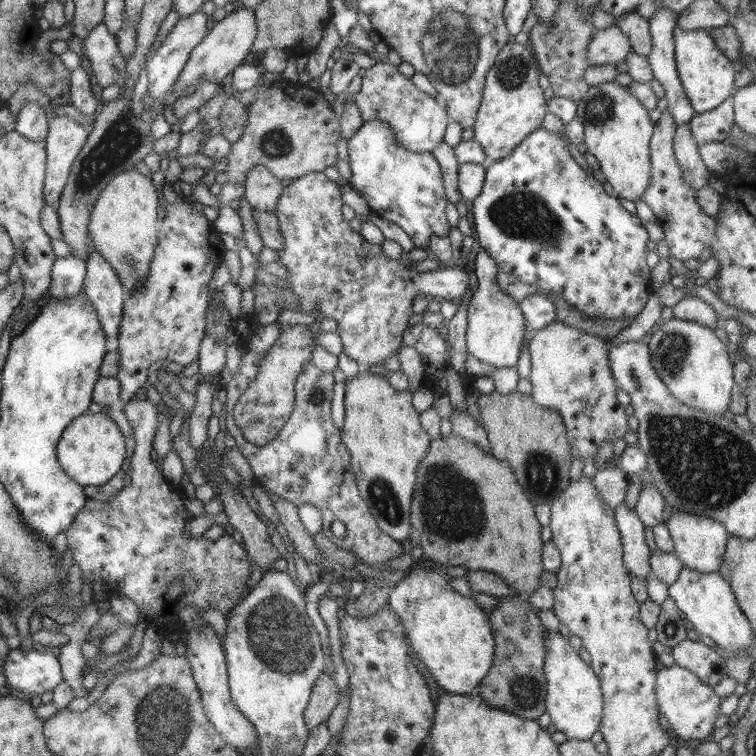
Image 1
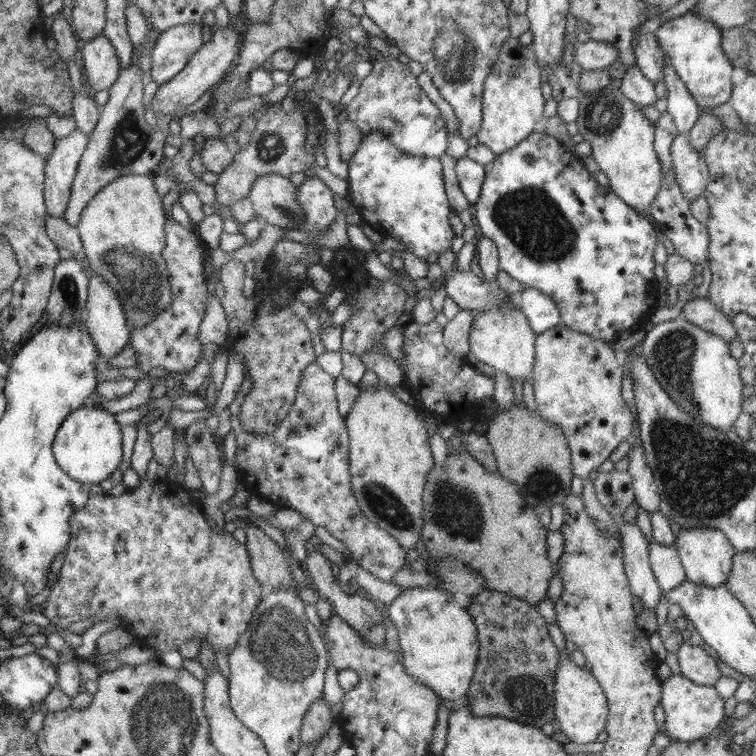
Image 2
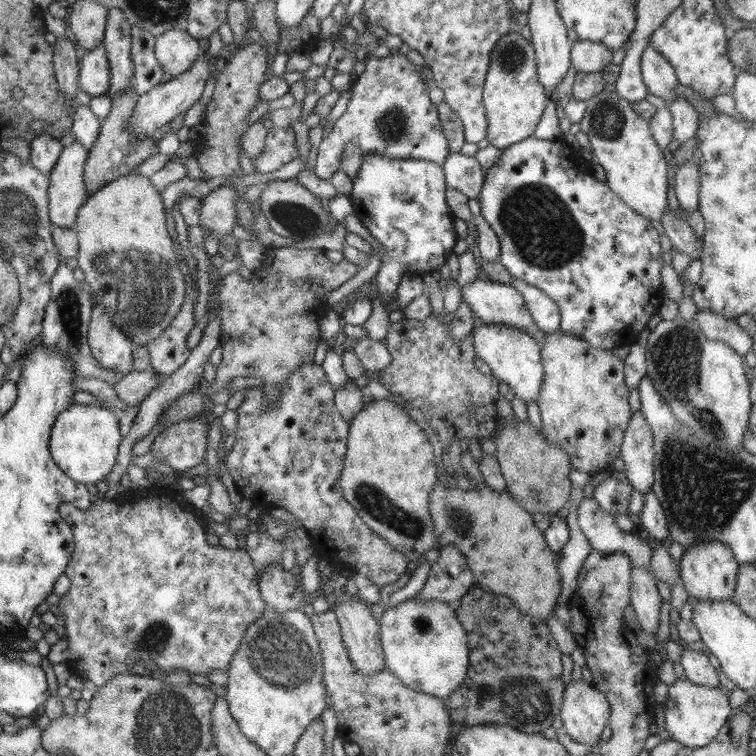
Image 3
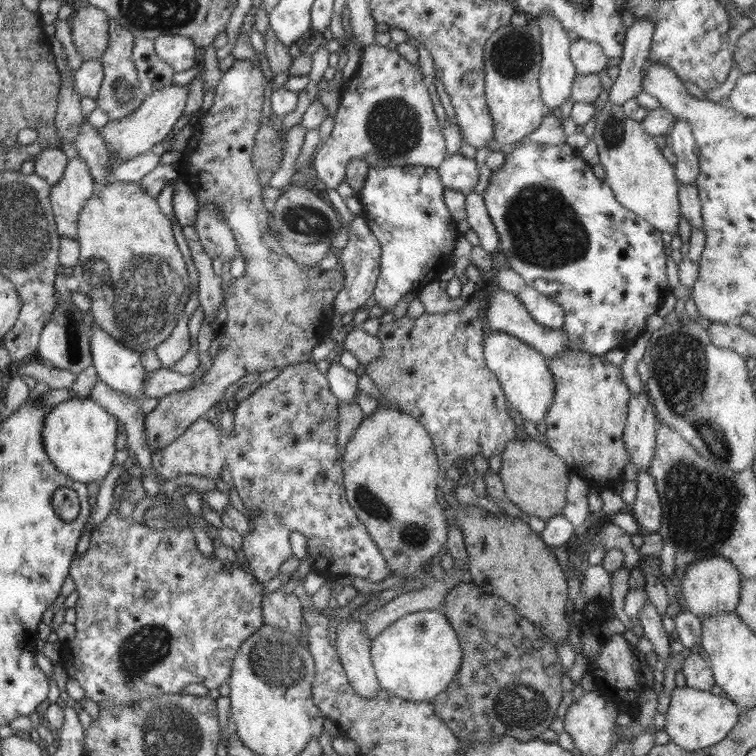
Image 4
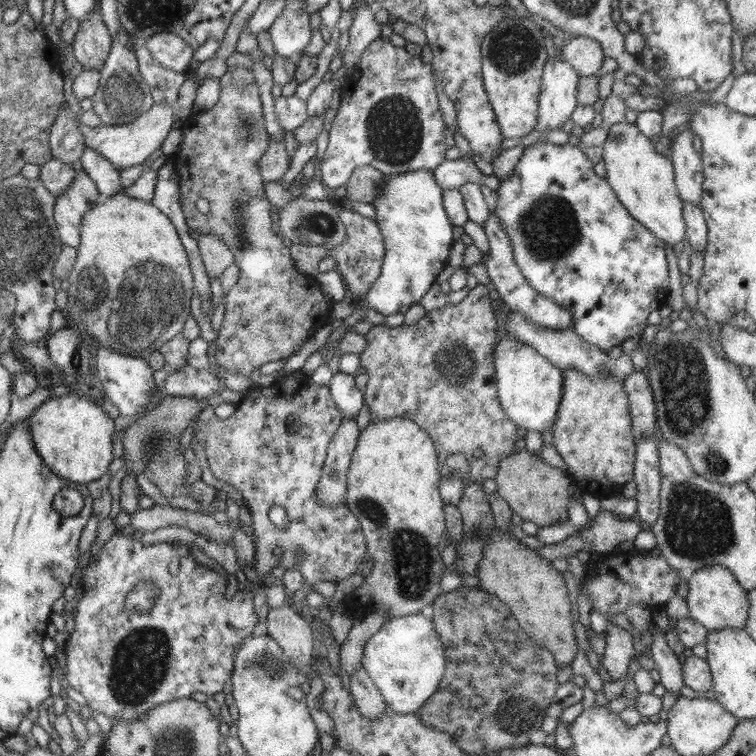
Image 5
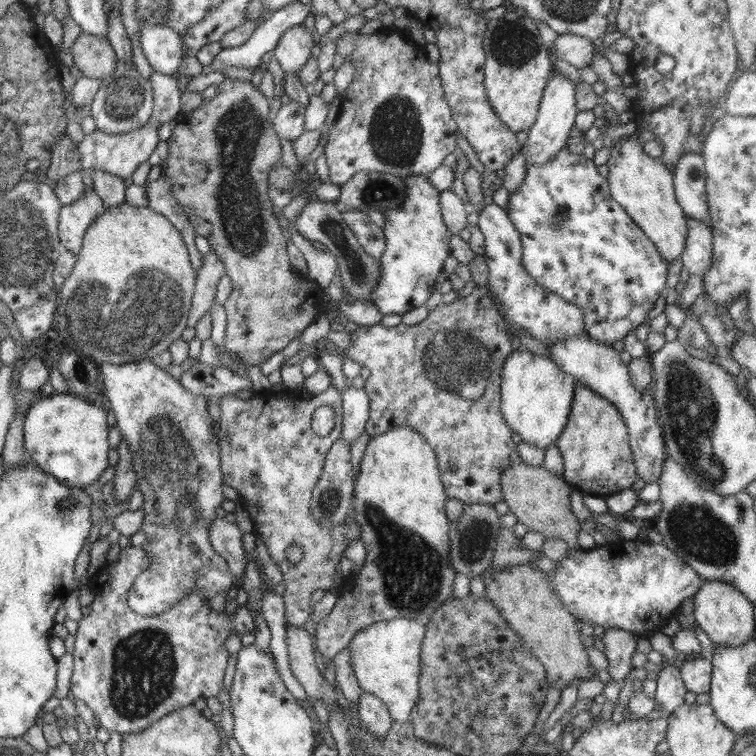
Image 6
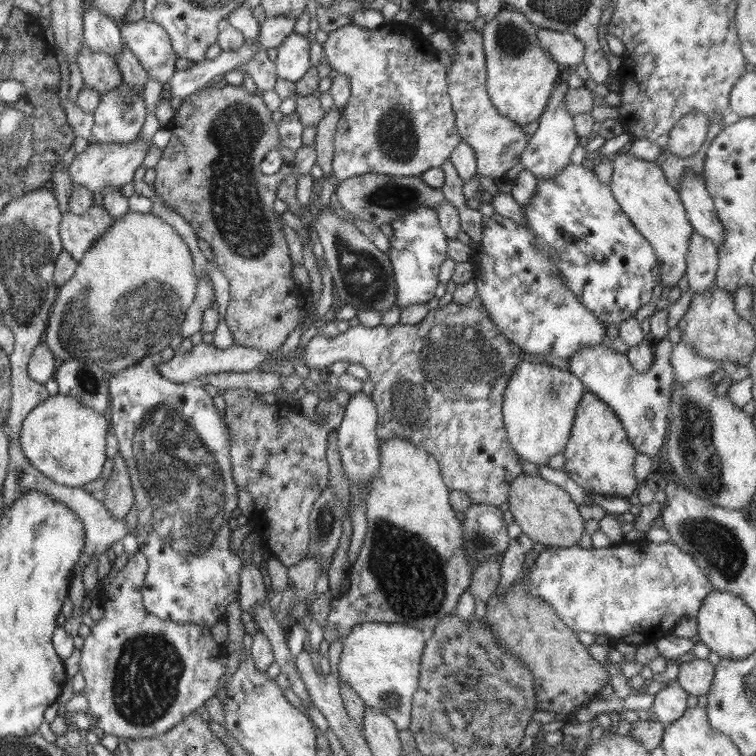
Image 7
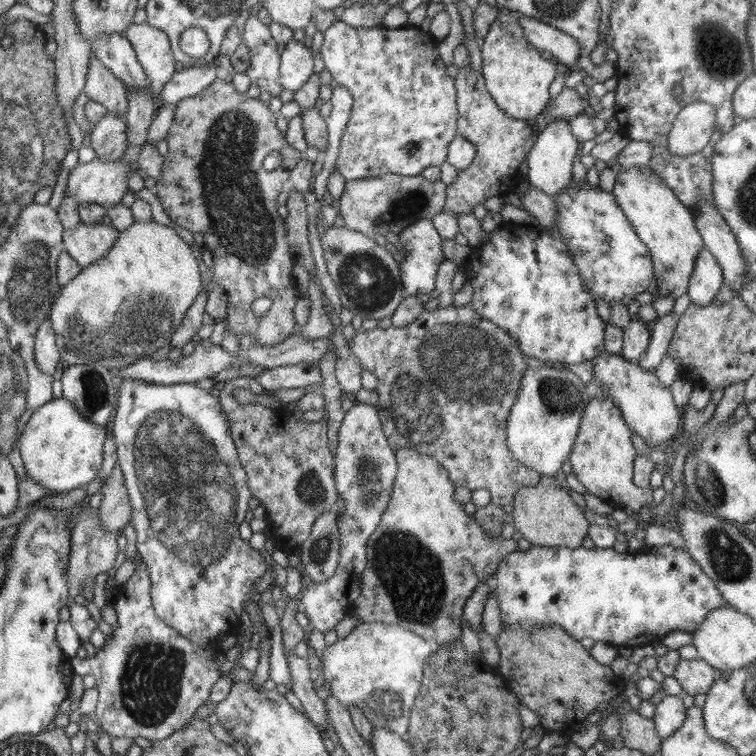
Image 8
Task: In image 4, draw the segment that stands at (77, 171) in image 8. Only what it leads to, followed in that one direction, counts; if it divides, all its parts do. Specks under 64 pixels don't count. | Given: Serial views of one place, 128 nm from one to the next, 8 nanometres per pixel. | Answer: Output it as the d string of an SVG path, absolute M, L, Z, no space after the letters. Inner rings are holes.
M174 84L169 87L160 87L146 95L142 104L129 115L116 120L109 120L99 129L99 133L112 147L111 152L116 153L122 162L133 159L135 156L143 155L150 151L154 144L161 143L172 130L172 127L177 122L180 122L183 116L189 85L183 87L182 85Z

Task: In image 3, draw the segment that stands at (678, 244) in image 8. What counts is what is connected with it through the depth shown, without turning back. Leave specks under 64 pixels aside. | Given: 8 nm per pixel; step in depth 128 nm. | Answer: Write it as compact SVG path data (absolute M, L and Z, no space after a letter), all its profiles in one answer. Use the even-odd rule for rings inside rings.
M603 90L588 99L587 109L579 122L588 135L594 160L606 171L606 185L632 211L650 222L661 221L668 204L668 165L662 149L656 144L649 122L640 117L616 91Z

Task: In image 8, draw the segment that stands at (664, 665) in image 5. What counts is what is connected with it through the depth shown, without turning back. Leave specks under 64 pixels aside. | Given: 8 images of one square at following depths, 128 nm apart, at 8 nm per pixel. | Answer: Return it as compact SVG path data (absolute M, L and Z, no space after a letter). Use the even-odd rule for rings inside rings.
M666 695L662 702L656 705L656 713L651 720L662 740L674 734L682 726L686 717L686 710L683 700L678 696Z

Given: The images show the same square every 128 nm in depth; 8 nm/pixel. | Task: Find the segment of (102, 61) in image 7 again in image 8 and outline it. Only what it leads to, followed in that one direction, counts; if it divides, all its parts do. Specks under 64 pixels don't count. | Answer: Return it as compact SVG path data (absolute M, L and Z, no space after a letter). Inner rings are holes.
M91 56L84 93L106 107L108 113L124 115L127 111L127 88L100 60Z

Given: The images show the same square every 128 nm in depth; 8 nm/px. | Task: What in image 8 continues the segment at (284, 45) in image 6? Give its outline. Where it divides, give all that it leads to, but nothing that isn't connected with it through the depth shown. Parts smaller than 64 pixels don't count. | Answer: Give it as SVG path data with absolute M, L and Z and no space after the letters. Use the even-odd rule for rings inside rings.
M290 39L280 55L279 73L281 85L294 92L299 89L313 73L313 53L303 42Z

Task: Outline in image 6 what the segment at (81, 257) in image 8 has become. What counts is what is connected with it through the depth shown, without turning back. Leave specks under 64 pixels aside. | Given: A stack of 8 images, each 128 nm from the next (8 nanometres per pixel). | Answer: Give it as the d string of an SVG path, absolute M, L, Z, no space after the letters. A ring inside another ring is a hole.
M86 190L84 194L60 210L59 240L65 251L78 256L88 226L104 214L106 207L93 190Z

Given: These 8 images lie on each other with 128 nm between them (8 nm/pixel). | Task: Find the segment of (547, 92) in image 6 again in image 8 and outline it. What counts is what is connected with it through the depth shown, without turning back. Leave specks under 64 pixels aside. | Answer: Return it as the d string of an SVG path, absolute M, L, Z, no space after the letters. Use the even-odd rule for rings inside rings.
M556 119L546 125L526 157L528 175L526 180L546 196L556 197L573 183L573 160L580 154L580 142L572 134L569 121Z

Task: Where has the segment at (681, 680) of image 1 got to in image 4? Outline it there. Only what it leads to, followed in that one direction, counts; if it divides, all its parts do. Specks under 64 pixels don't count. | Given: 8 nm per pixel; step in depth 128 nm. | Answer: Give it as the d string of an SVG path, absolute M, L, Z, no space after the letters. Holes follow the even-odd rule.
M690 686L683 688L676 687L672 692L672 701L669 704L668 712L666 712L666 725L663 732L669 736L669 740L677 744L681 749L687 751L699 751L701 748L713 747L721 740L724 740L726 735L729 735L730 730L736 726L738 722L739 713L741 708L728 700L726 697L716 696L711 694L710 691L696 690Z

